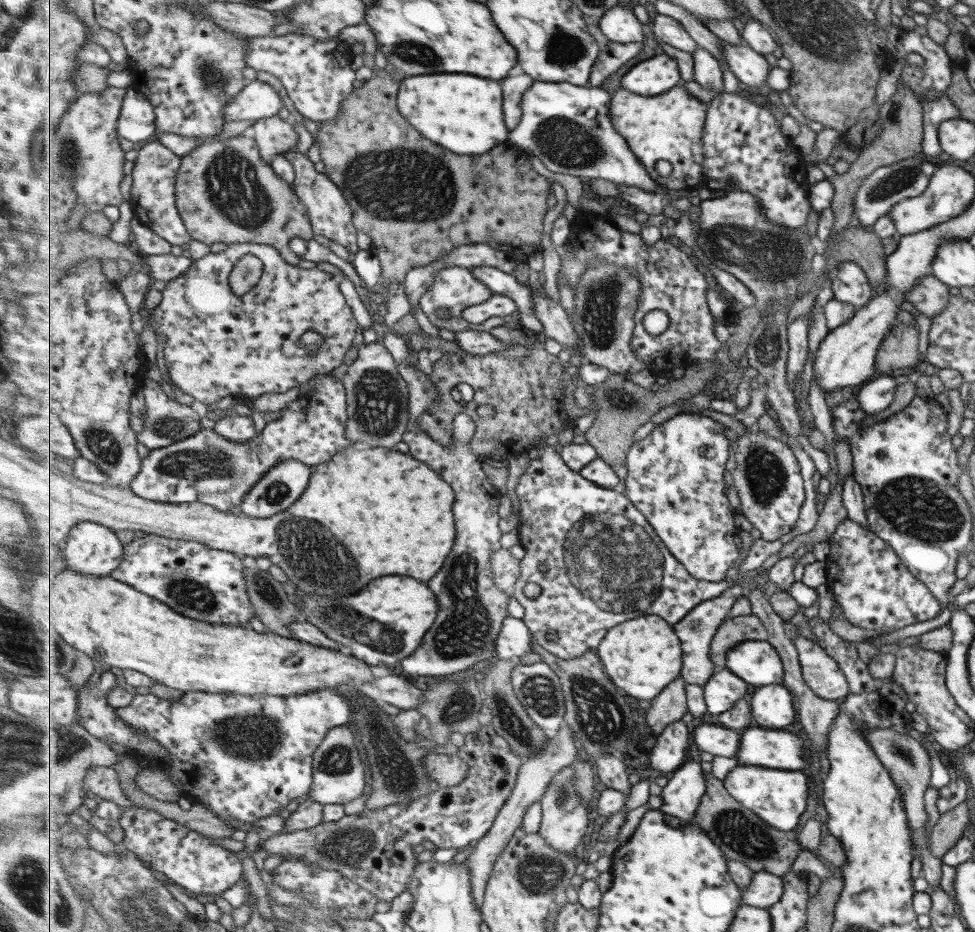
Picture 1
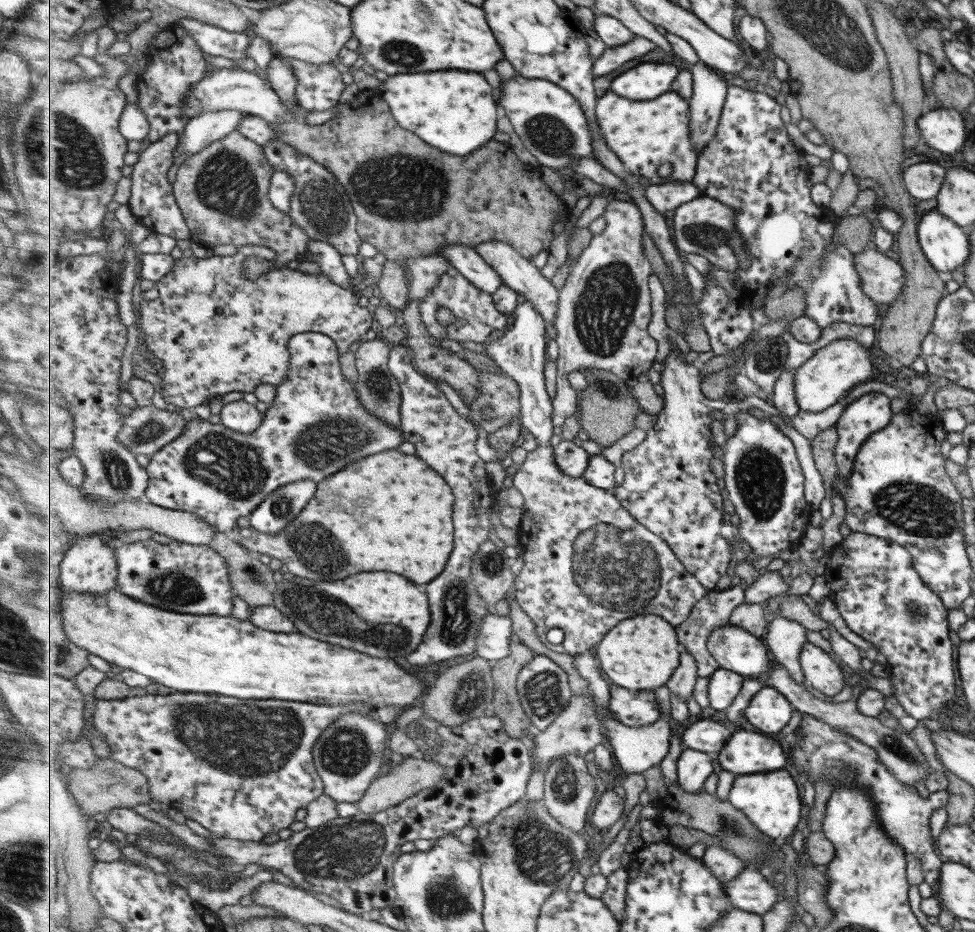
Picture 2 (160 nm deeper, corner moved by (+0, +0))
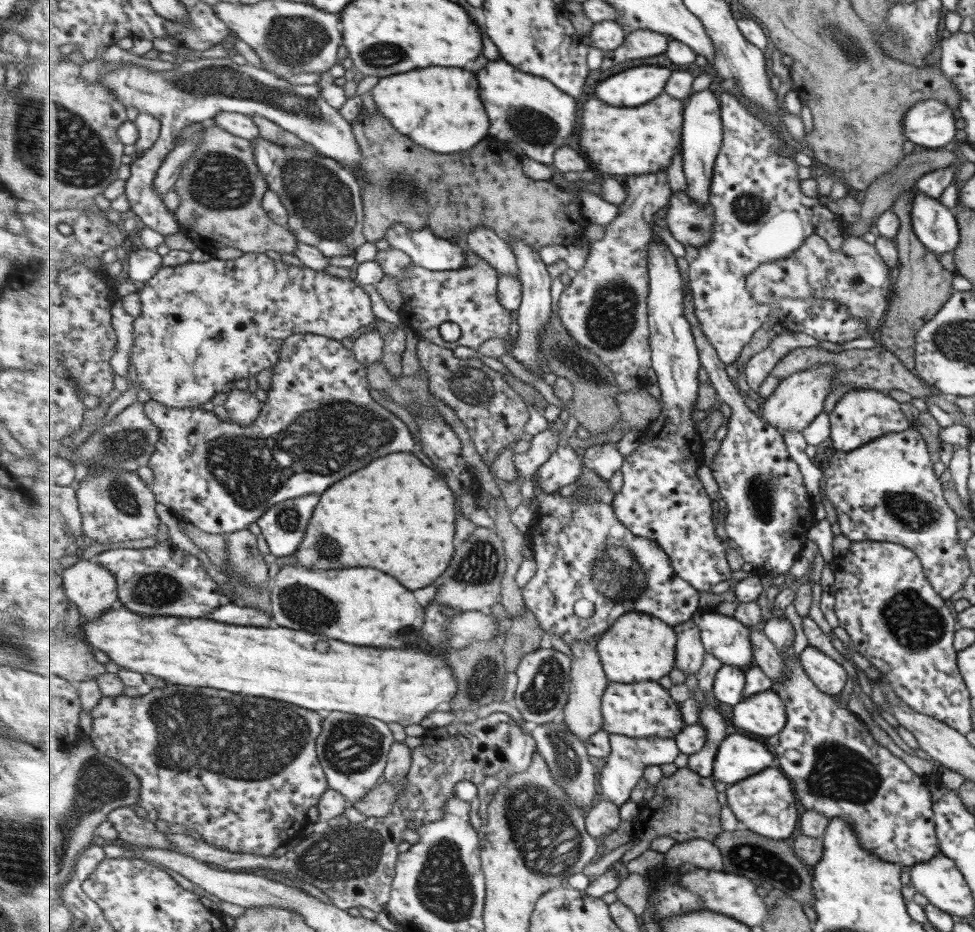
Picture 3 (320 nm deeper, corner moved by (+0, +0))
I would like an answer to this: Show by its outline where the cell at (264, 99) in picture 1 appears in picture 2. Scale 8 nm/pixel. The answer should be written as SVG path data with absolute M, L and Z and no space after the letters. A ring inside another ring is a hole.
M218 110L191 118L186 129L180 135L178 152L184 152L187 156L186 160L213 142L237 131L240 122L249 115L253 114L237 110Z

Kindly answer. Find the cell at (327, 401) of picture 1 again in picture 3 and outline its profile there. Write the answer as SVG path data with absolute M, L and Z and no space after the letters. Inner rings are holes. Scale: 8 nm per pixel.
M295 334L285 341L281 349L281 357L274 368L273 382L267 392L267 399L264 402L259 418L253 424L242 425L233 421L223 422L215 412L203 410L200 407L192 409L169 408L163 403L149 401L144 404L146 415L159 427L161 440L155 446L155 451L149 459L148 466L154 474L153 484L150 486L156 494L158 502L166 505L171 512L187 522L198 526L209 534L234 533L245 530L258 522L269 509L280 502L308 496L308 494L323 494L327 488L331 488L335 482L343 480L345 476L357 472L359 468L367 466L369 462L393 454L393 452L411 452L415 448L415 440L405 426L401 418L397 418L391 410L387 410L383 404L379 404L371 396L371 384L367 378L366 366L359 362L357 355L352 349L347 350L338 339L328 338L319 334Z

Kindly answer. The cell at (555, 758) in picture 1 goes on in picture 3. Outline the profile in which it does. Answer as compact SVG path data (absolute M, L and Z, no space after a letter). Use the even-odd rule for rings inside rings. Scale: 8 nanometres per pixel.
M597 638L577 641L571 648L572 651L572 686L568 704L564 711L562 721L569 726L575 736L586 743L593 734L603 730L603 696L607 691L607 678L605 670L597 652Z

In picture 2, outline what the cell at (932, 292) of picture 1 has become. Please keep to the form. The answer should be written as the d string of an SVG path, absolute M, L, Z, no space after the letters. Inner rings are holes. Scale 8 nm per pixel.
M865 248L853 256L859 288L875 304L890 304L899 296L904 278L903 269L876 249Z

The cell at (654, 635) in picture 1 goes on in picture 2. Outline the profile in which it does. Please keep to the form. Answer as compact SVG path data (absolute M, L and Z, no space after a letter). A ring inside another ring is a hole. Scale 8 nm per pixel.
M656 614L641 615L635 618L626 618L611 630L594 649L594 655L601 660L601 670L618 686L627 690L649 690L654 692L657 688L667 686L674 677L675 669L680 665L682 646L679 642L678 630L666 618Z

